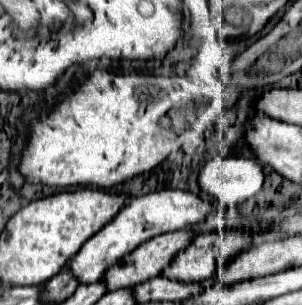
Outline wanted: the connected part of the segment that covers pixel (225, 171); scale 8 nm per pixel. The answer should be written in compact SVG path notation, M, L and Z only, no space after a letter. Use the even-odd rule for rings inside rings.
M247 156L215 158L203 166L199 186L215 196L221 208L241 206L261 190L263 166Z

